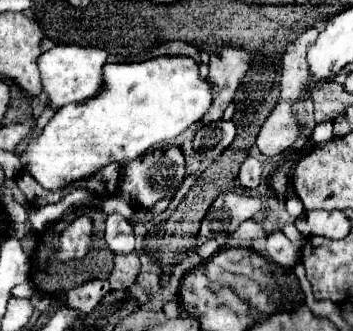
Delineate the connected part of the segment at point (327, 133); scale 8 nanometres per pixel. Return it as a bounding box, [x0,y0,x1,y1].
[312,122,332,144]

